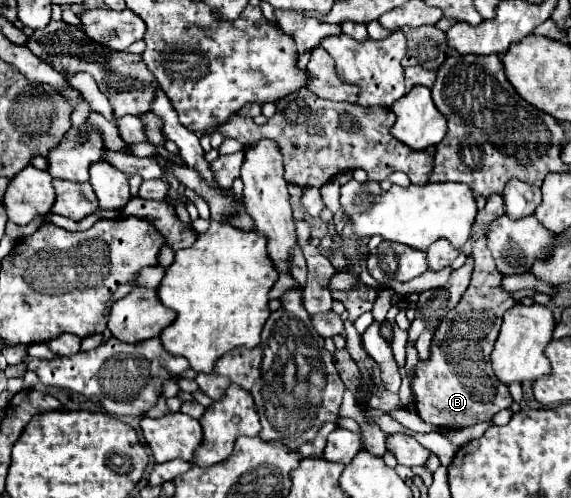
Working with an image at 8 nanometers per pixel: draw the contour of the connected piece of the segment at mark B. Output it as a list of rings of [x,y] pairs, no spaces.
[[[490,195],[488,203],[476,215],[476,225],[472,229],[472,259],[474,271],[468,291],[462,301],[446,315],[438,327],[432,341],[432,355],[428,363],[418,363],[412,391],[416,395],[416,413],[430,425],[444,429],[462,429],[490,417],[512,405],[512,395],[508,387],[502,385],[490,367],[490,351],[498,337],[502,315],[516,303],[512,293],[498,289],[502,275],[498,273],[492,253],[486,247],[484,225],[504,215],[504,203],[500,195]]]

